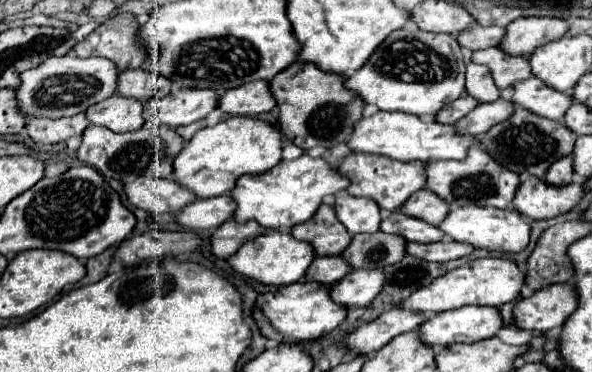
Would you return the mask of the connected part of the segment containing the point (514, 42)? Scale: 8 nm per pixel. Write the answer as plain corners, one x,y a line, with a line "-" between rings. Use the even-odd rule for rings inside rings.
517,18
505,28
499,50
511,56
531,56
537,46
563,38
567,22
561,18

